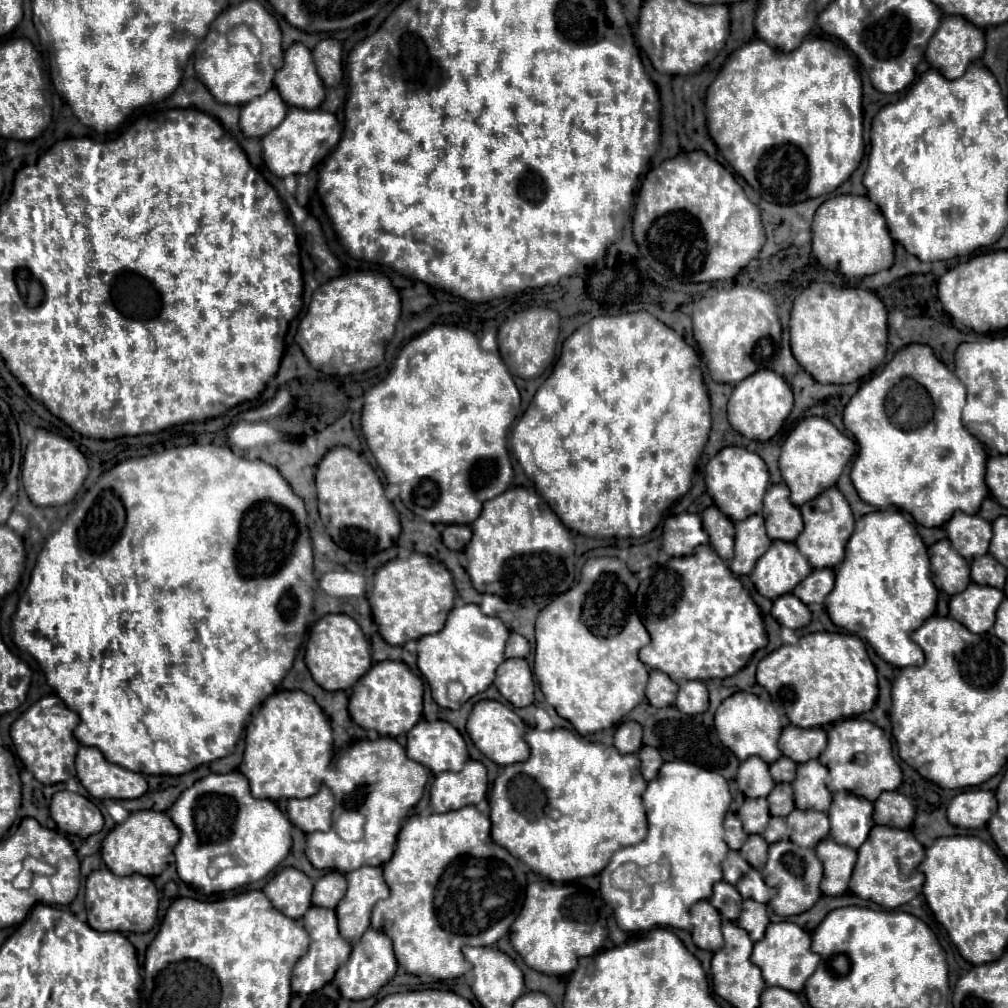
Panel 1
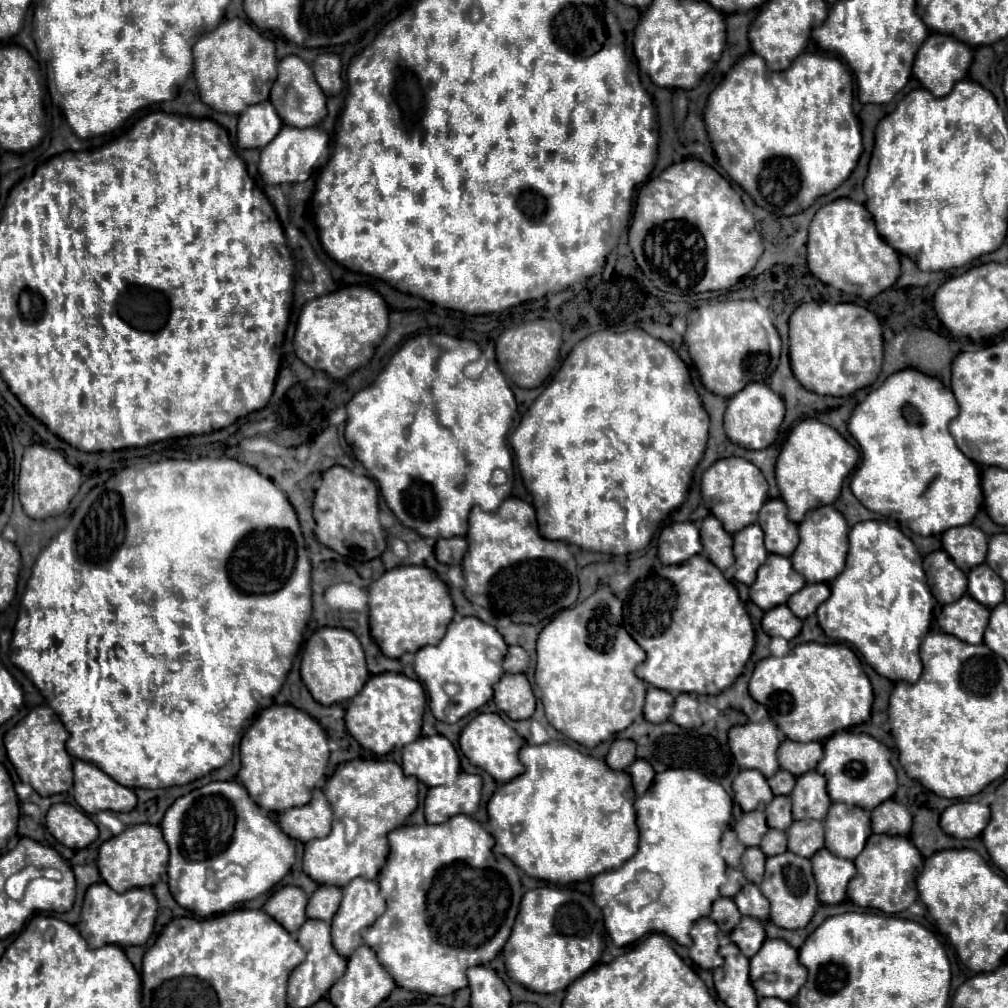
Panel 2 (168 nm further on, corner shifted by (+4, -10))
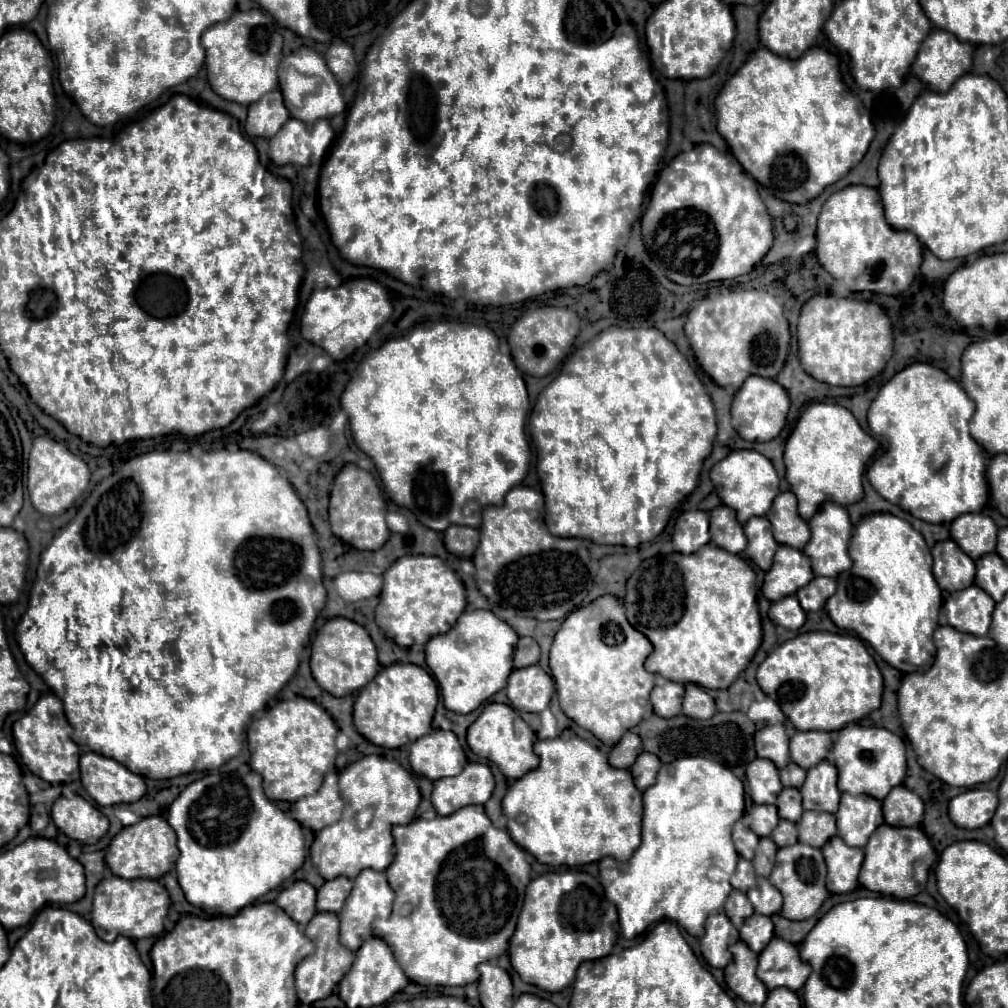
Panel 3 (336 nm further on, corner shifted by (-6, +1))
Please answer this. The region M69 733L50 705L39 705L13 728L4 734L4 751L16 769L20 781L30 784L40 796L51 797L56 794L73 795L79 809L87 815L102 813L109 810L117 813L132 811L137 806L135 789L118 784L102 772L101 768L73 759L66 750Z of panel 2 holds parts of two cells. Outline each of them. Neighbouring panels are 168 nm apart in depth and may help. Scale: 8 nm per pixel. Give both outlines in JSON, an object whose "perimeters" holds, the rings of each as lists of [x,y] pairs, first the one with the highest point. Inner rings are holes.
{"perimeters":[[[[39,705],[4,734],[4,751],[20,781],[30,784],[40,796],[72,792],[73,758],[66,750],[69,733],[50,705]]],[[[73,759],[73,789],[71,794],[79,809],[87,815],[109,810],[117,813],[132,811],[137,806],[135,789],[118,784],[101,768]]]]}

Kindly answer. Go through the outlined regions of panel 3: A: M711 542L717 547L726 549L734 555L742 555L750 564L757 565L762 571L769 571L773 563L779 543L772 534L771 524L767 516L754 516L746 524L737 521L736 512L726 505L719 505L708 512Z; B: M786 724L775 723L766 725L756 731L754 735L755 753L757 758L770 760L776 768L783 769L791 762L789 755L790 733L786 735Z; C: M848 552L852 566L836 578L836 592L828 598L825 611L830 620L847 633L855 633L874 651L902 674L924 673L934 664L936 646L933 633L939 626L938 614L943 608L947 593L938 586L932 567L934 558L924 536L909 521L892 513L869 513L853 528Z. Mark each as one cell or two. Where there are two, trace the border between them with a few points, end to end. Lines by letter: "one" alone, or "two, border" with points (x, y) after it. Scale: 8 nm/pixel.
A: two, border (743, 524), (742, 529), (746, 538), (746, 546), (742, 554)
B: one
C: one

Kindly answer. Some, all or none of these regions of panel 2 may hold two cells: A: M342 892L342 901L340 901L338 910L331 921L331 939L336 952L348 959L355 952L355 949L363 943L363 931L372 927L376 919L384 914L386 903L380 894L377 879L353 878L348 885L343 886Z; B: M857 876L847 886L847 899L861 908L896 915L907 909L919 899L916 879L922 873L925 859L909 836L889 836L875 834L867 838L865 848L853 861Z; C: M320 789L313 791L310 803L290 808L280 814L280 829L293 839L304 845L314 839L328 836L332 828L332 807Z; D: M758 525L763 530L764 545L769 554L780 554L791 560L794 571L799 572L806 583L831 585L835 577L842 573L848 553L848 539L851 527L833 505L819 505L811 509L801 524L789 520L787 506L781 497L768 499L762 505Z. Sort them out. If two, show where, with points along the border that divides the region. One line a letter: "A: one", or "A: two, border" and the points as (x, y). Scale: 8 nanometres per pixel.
A: one
B: one
C: one
D: two, border (797, 524), (798, 543), (789, 556)

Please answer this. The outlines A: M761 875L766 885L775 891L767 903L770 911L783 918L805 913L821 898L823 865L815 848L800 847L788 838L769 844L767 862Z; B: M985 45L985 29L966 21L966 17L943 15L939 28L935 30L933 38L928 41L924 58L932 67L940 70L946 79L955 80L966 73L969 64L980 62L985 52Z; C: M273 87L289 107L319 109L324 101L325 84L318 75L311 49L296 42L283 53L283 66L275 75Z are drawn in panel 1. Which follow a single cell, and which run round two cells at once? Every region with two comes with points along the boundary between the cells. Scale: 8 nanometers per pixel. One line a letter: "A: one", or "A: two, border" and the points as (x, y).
A: one
B: one
C: one

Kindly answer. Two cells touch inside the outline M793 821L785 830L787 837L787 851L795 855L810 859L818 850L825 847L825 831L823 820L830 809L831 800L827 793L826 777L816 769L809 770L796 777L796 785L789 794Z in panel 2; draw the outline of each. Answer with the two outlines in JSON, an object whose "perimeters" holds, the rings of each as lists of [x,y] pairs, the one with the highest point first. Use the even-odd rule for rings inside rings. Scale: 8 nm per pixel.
{"perimeters":[[[[816,769],[796,777],[796,785],[789,797],[793,821],[826,819],[831,800],[827,793],[826,777]]],[[[792,821],[785,830],[787,851],[810,859],[818,850],[825,847],[825,831],[823,821]]]]}

